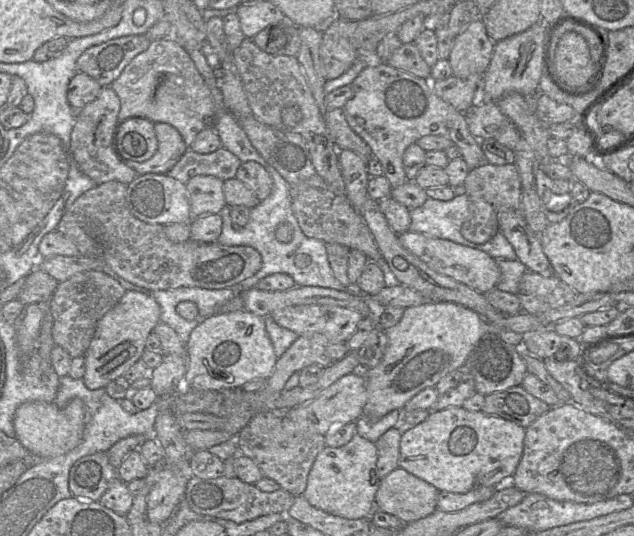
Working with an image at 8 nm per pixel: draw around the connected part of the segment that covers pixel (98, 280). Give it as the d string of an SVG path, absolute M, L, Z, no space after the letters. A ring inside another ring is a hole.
M100 270L79 272L58 282L49 300L54 344L62 347L72 358L84 356L99 320L119 302L126 291L121 284Z

